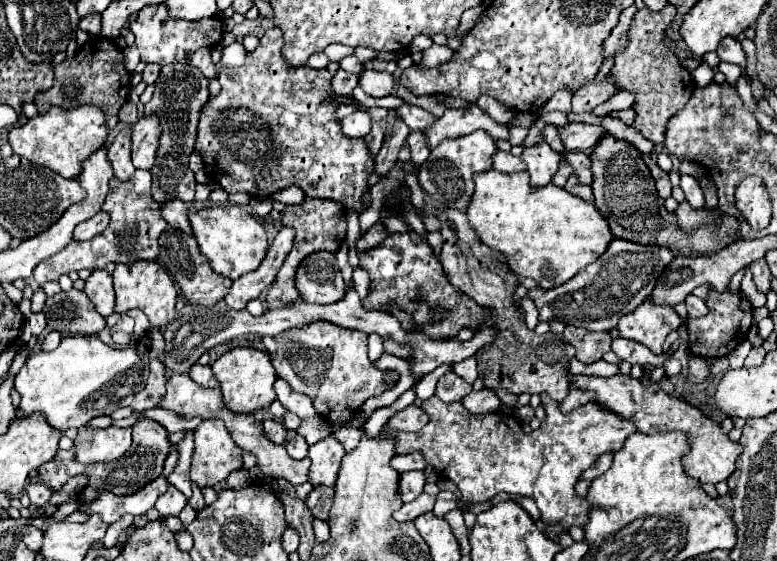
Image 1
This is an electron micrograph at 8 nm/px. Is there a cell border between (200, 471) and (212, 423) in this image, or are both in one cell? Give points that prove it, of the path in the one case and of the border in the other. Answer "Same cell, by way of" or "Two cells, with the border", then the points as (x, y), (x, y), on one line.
Same cell, by way of (198, 466), (207, 448)

